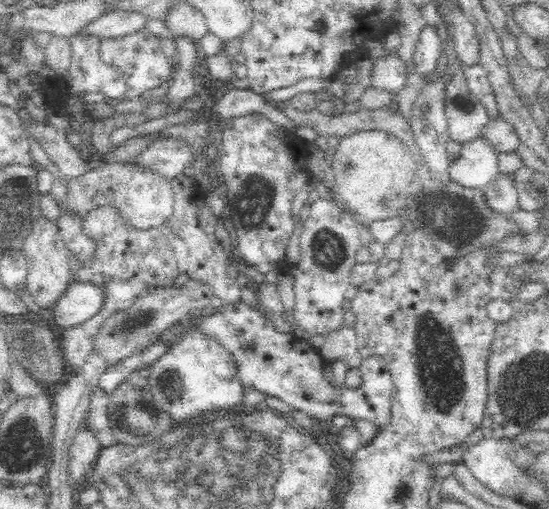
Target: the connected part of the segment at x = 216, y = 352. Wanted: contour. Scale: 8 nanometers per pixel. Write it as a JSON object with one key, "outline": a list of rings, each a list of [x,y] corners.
{"outline":[[[185,335],[169,352],[150,366],[148,371],[148,383],[145,388],[153,393],[158,410],[167,413],[173,420],[184,419],[185,416],[191,416],[193,412],[211,411],[212,408],[226,410],[228,407],[242,404],[244,386],[237,377],[233,359],[217,346],[217,343],[205,339],[203,335]]]}

